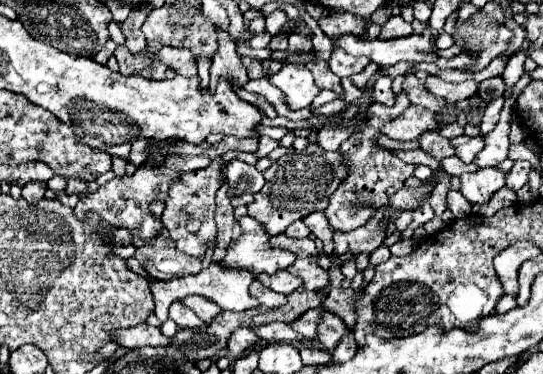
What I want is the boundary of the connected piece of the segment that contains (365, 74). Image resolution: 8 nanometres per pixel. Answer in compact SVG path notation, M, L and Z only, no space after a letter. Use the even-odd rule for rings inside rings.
M371 62L371 64L369 64L369 66L367 66L363 72L361 72L361 74L355 74L351 80L353 80L353 82L359 86L359 88L363 88L363 90L365 90L367 82L373 78L373 74L375 74L377 70L379 70L379 68L375 68L375 64Z

